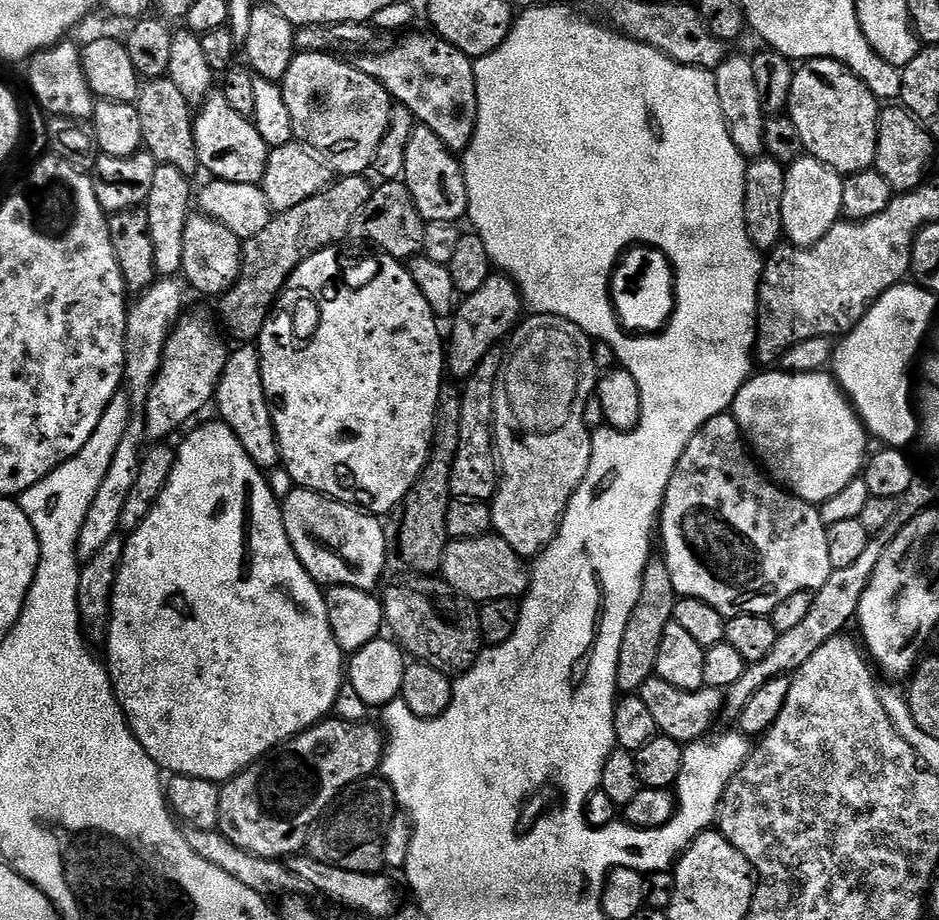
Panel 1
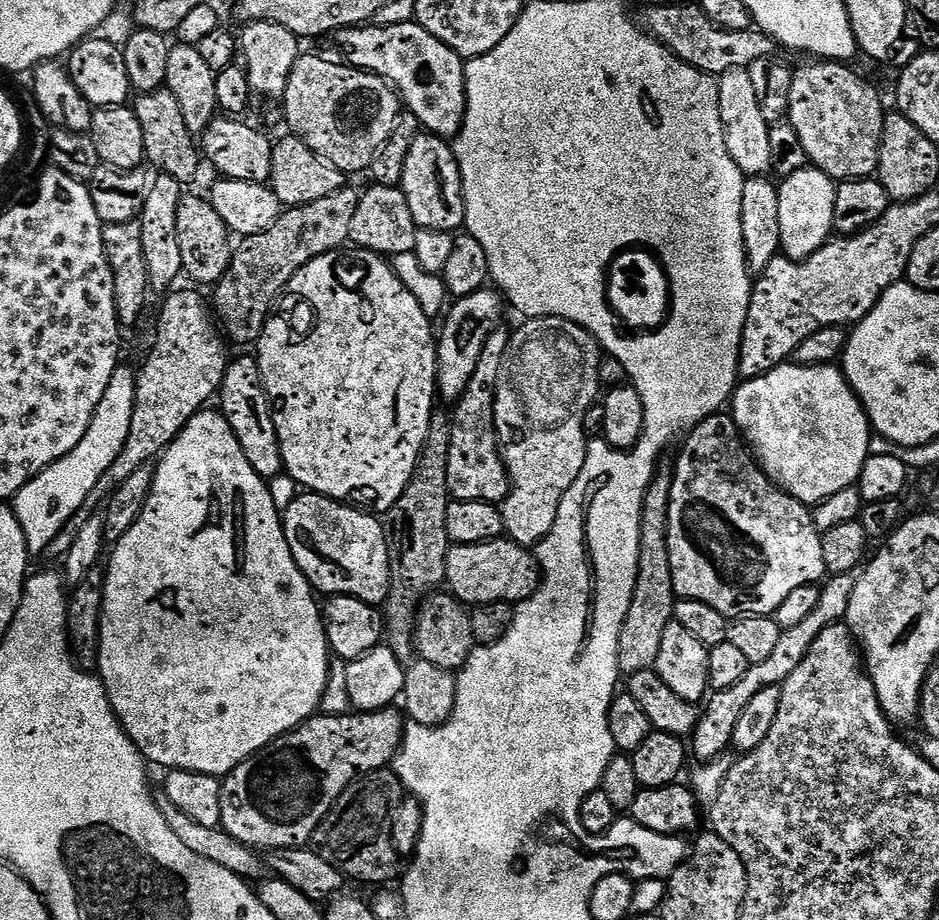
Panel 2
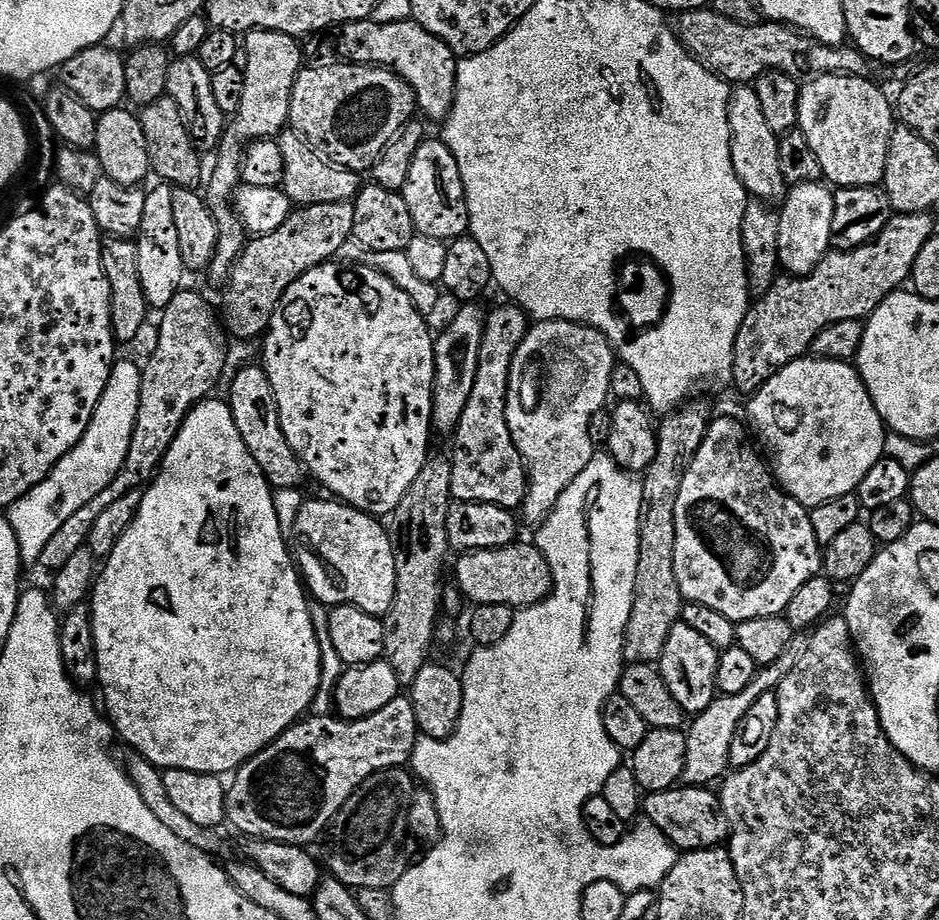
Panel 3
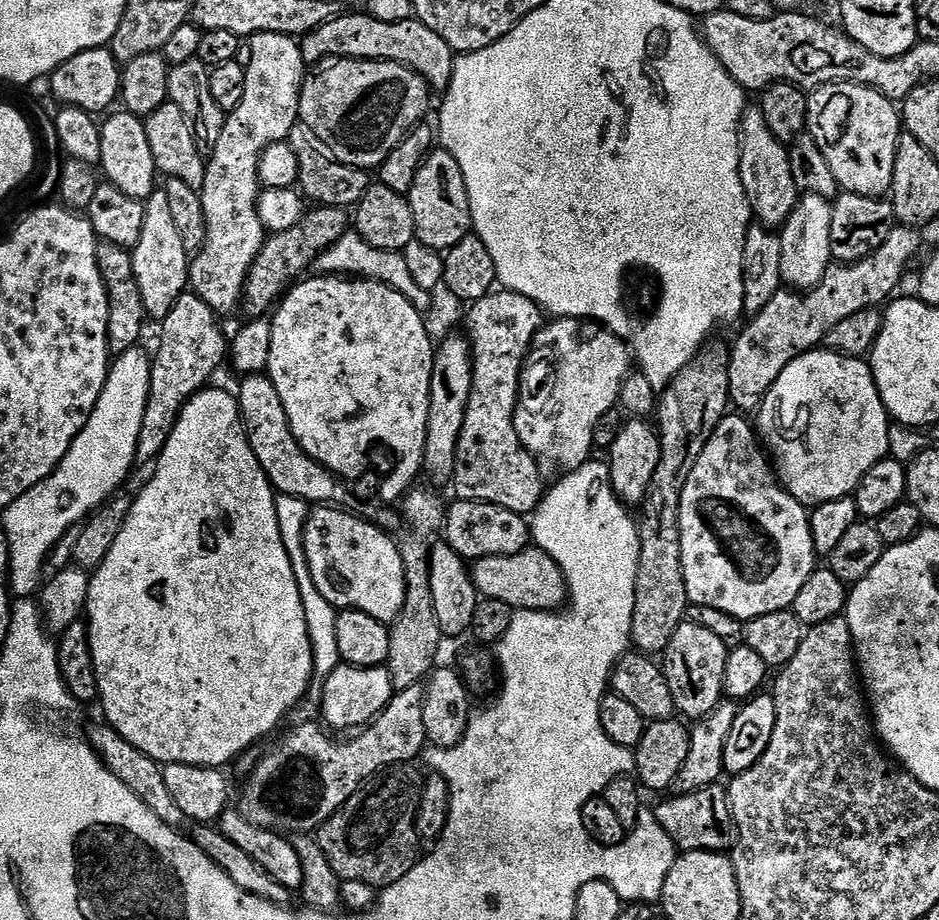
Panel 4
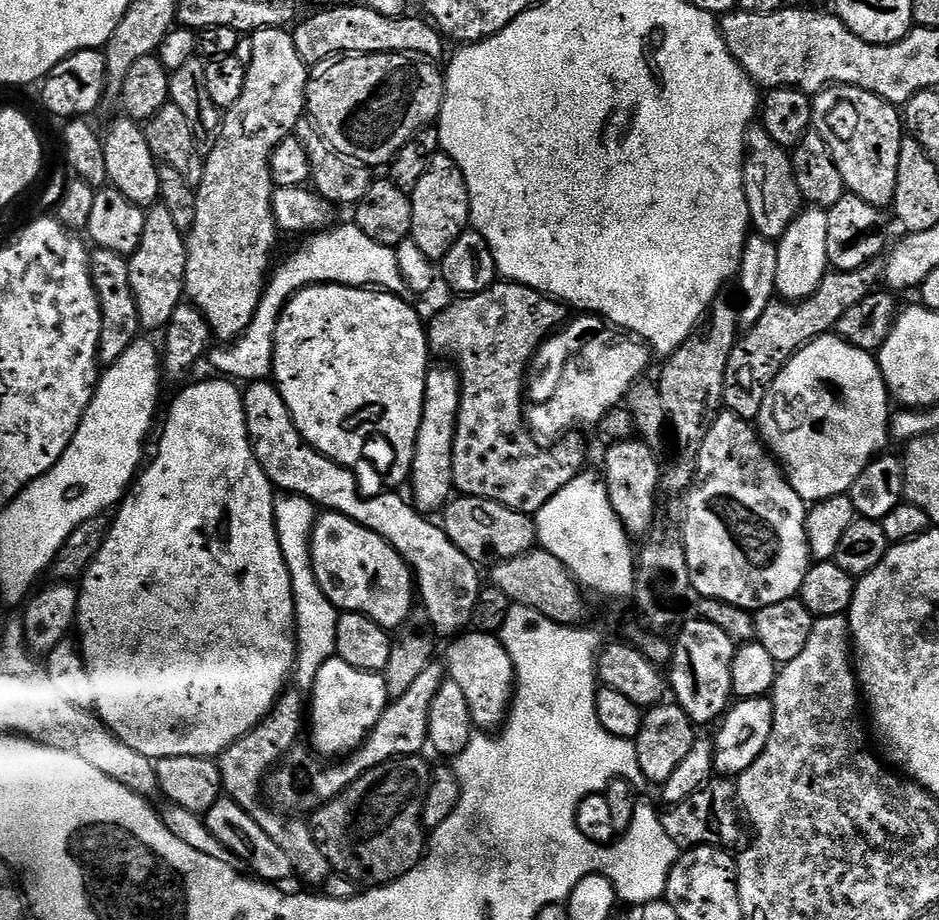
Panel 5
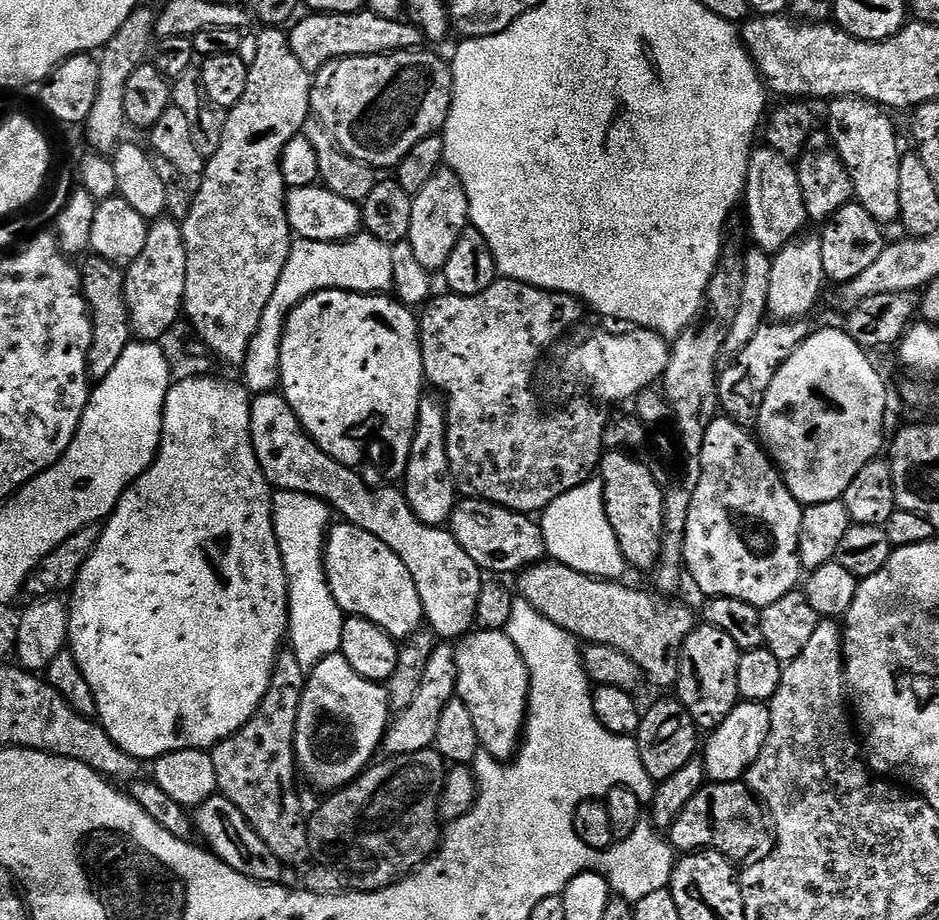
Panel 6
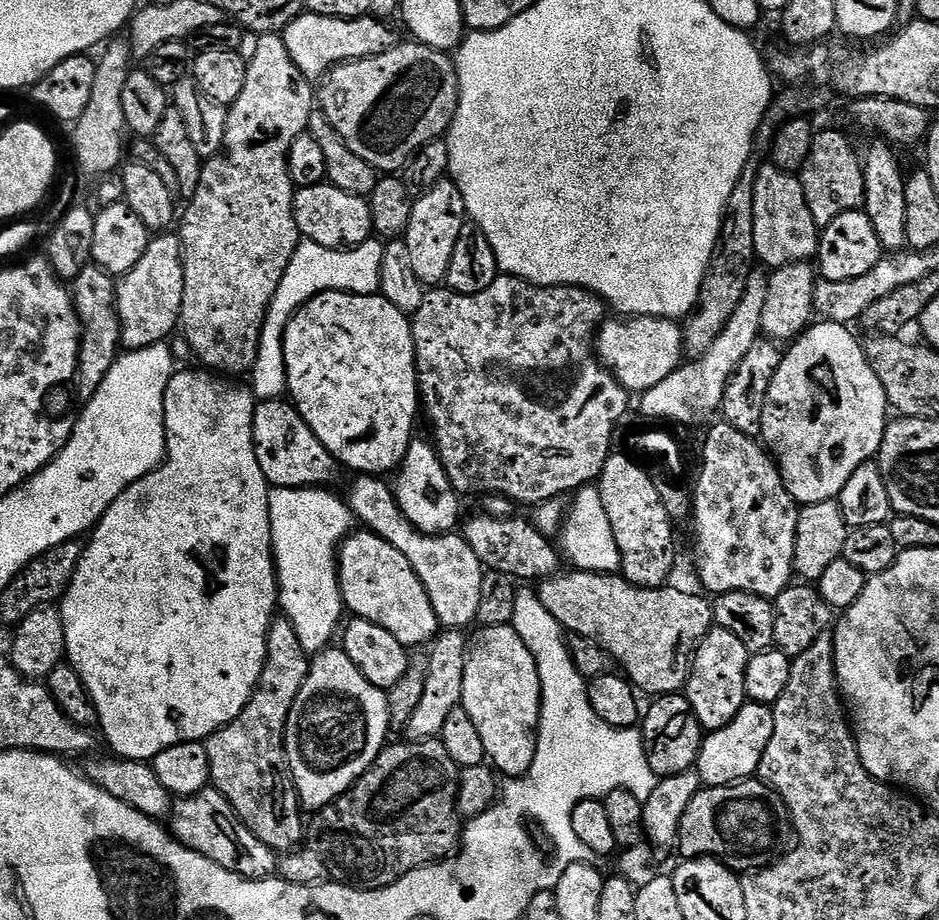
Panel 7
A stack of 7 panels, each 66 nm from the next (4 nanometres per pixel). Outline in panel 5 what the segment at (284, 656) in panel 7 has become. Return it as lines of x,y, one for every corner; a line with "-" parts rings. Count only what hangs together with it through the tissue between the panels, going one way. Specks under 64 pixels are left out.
296,690
285,691
268,717
258,726
254,726
254,730
238,738
238,742
234,742
218,757
218,763
223,795
242,806
242,810
249,812
254,822
258,822
258,826
266,830
267,836
286,854
286,858
290,858
293,873
297,877
301,876
308,884
322,886
329,878
330,869
326,862
326,854
322,854
322,850
318,850
318,842
314,842
311,827
303,819
285,816
284,813
266,806
264,797
268,777
276,771
280,761
297,747
299,740
296,739
300,736
300,727
303,724
305,727
305,697

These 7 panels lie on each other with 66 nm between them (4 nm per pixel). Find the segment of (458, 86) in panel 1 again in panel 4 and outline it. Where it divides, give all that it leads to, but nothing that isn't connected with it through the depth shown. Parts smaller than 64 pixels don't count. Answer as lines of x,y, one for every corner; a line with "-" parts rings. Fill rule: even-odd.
333,16
314,31
307,32
299,41
305,65
320,66
333,58
345,60
393,60
412,68
427,82
433,93
447,92
452,81
454,53
430,26
415,18
391,24
378,22
373,16
-
332,56
332,57
331,57
-
324,60
324,61
323,61
-
316,64
316,65
312,65

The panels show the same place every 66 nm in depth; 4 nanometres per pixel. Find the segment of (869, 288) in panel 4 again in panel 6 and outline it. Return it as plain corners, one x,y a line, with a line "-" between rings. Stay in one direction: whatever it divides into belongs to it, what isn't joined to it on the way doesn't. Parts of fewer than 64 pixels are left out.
776,320
775,322
765,322
746,342
746,346
741,352
735,353
733,364
725,363
718,376
720,385
720,406
719,411
727,419
741,424
749,430
755,429
760,422
762,414
762,402
766,402
766,390
770,390
770,382
774,382
774,374
782,370
786,358
806,342
810,335
809,321
803,320

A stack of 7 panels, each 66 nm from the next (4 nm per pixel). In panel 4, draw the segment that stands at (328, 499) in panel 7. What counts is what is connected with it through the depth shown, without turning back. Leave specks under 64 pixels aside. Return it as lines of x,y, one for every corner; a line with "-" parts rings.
277,495
276,513
278,514
278,530
282,534
282,542
286,546
286,554
290,554
290,566
294,566
294,578
298,582
298,594
302,594
302,610
306,610
306,630
310,634
312,647
312,680
308,683
308,693
299,705
292,709
290,720
293,725
314,724
321,719
320,703
324,693
324,677
342,662
338,654
338,610
322,594
318,594
318,586
314,586
314,578
310,574
310,566
304,553
304,527
308,521
310,508
303,500
293,496

